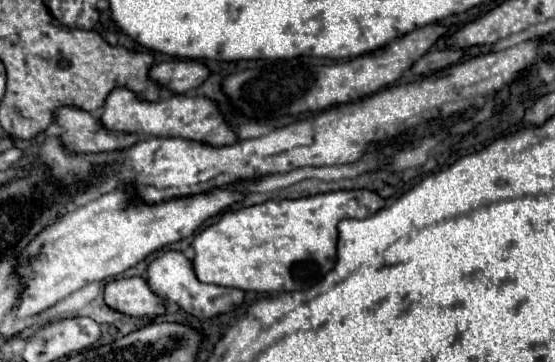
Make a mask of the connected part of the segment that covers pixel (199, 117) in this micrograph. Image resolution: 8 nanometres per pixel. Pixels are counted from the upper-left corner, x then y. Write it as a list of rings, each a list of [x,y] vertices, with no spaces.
[[[115,88],[109,92],[103,104],[99,122],[109,132],[127,132],[127,134],[153,134],[161,138],[185,138],[203,142],[207,146],[227,146],[237,142],[235,132],[225,124],[217,106],[203,96],[171,96],[161,102],[145,102],[127,88]]]

